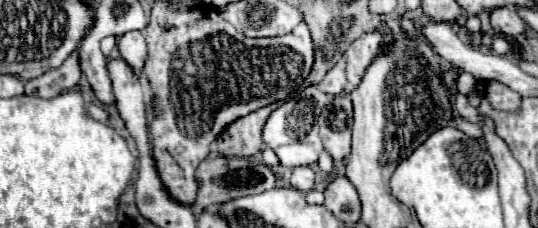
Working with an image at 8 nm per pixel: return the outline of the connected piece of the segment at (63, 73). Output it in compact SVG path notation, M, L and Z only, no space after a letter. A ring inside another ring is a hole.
M75 50L59 68L25 82L25 94L39 98L55 98L61 92L75 88L79 84L79 78L81 78L79 50Z

